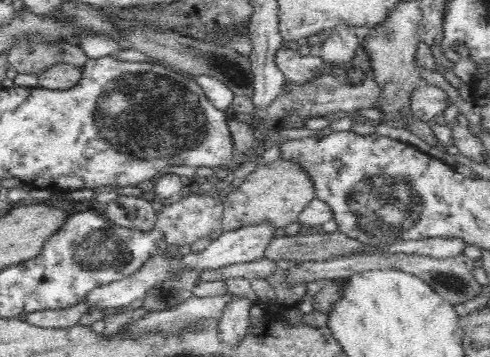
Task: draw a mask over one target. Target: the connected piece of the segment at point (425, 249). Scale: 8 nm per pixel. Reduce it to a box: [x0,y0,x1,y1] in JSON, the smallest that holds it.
[387,238,468,259]

